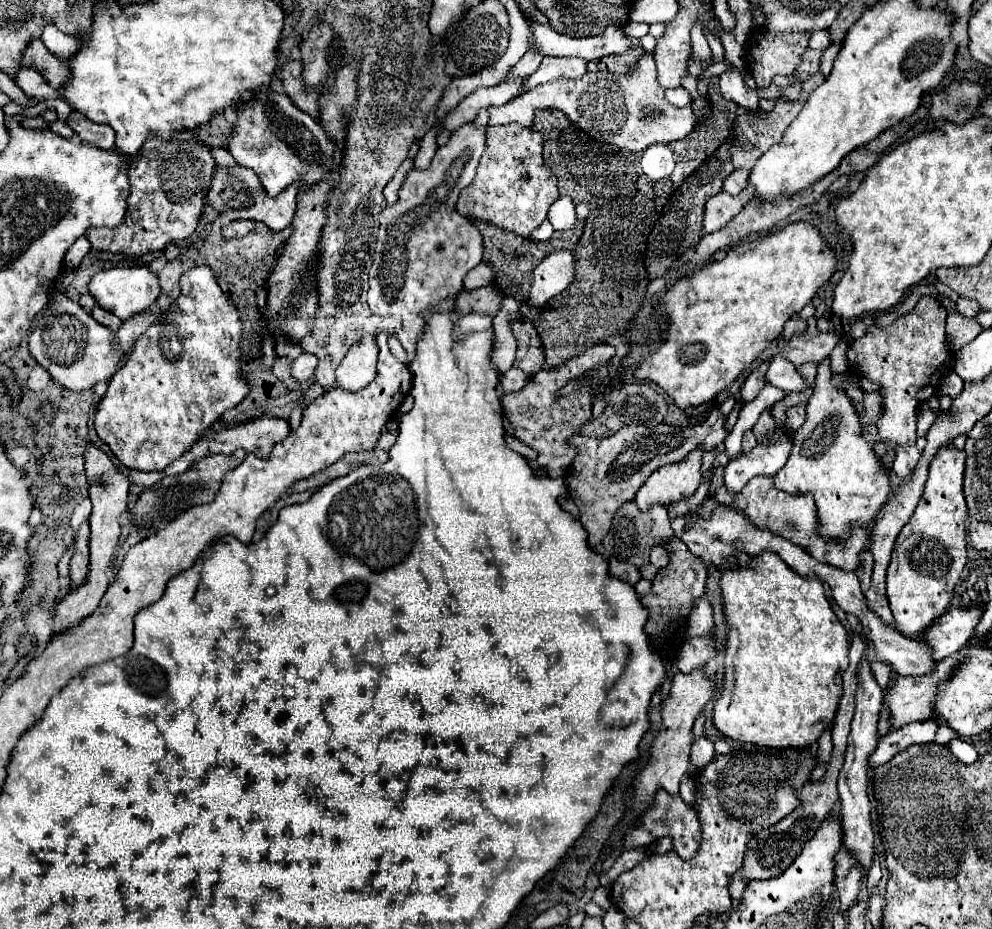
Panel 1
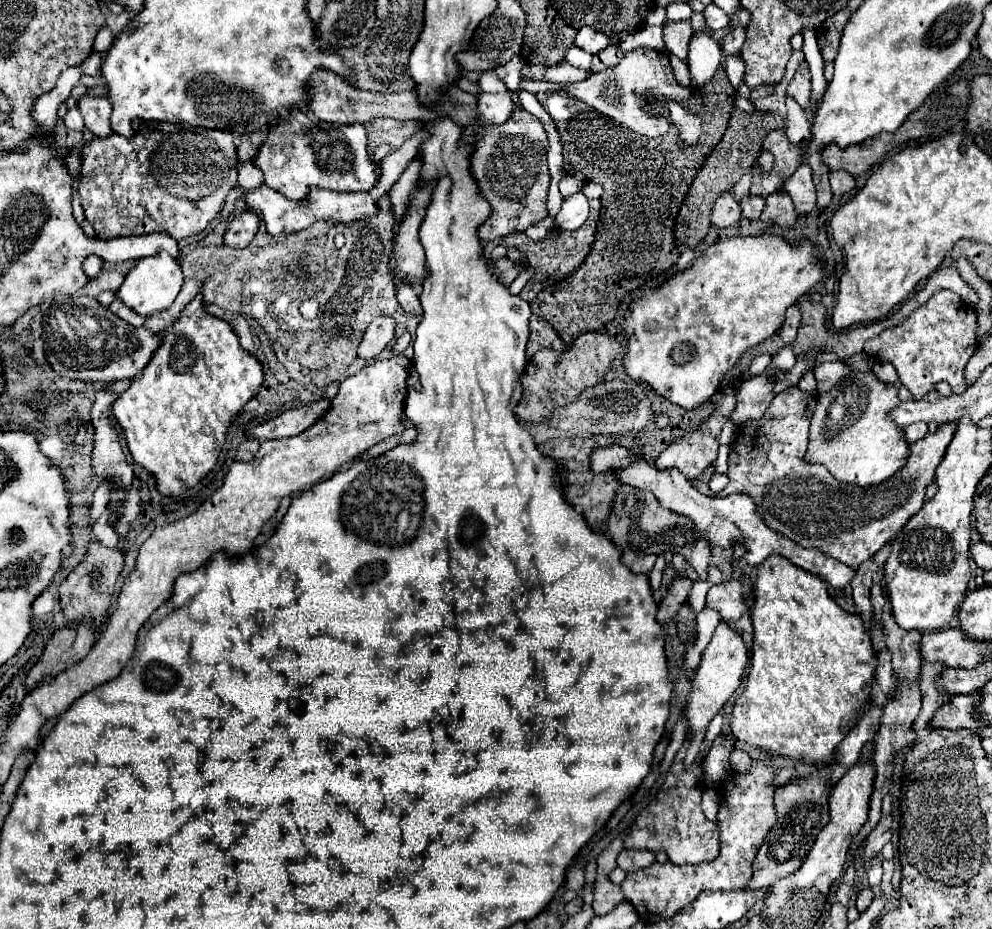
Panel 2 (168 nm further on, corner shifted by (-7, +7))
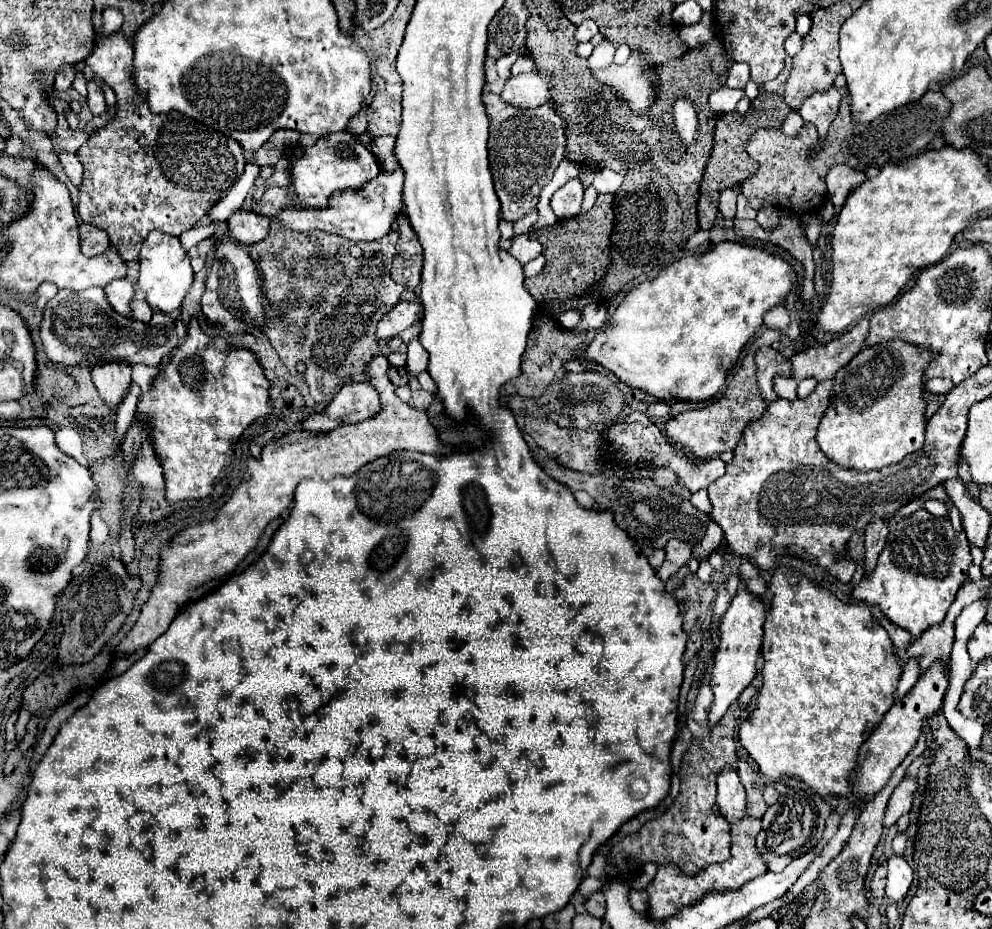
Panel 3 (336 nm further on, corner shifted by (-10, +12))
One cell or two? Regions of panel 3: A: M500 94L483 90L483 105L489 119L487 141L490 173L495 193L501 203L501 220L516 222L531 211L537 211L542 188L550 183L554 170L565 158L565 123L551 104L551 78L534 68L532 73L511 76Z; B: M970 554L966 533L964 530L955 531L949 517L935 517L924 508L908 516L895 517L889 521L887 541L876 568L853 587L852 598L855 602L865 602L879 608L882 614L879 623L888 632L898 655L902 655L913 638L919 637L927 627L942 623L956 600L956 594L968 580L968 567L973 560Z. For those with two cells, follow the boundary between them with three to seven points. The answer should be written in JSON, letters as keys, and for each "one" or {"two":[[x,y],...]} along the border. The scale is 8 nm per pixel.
{"A":{"two":[[500,94],[499,96],[505,102],[514,106],[533,107],[549,103]]},"B":{"two":[[882,615],[891,622],[901,626],[913,637]]}}

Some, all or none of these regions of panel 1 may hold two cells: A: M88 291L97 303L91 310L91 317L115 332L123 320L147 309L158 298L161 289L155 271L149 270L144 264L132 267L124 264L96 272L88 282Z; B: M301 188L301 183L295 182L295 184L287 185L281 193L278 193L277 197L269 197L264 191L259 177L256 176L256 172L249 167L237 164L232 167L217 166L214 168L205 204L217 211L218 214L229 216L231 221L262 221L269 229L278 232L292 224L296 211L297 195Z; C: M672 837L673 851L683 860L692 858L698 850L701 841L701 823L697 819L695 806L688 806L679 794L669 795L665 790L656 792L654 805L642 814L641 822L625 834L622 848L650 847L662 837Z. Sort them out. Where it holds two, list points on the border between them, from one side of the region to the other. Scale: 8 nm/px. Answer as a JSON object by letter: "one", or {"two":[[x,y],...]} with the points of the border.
{"A":{"two":[[96,304],[109,310],[122,320]]},"B":"one","C":"one"}

